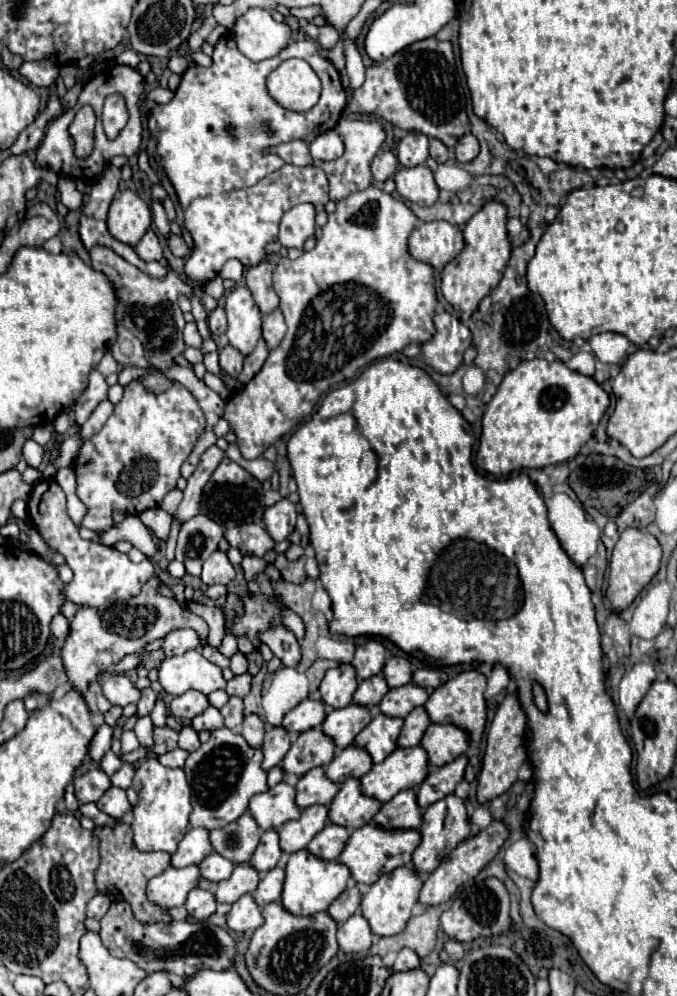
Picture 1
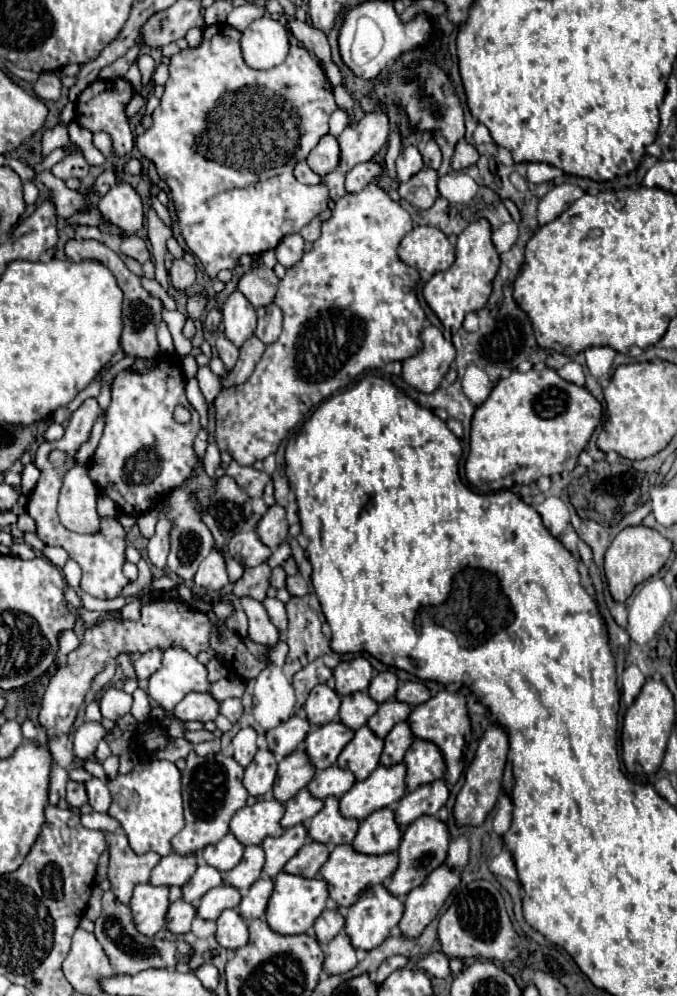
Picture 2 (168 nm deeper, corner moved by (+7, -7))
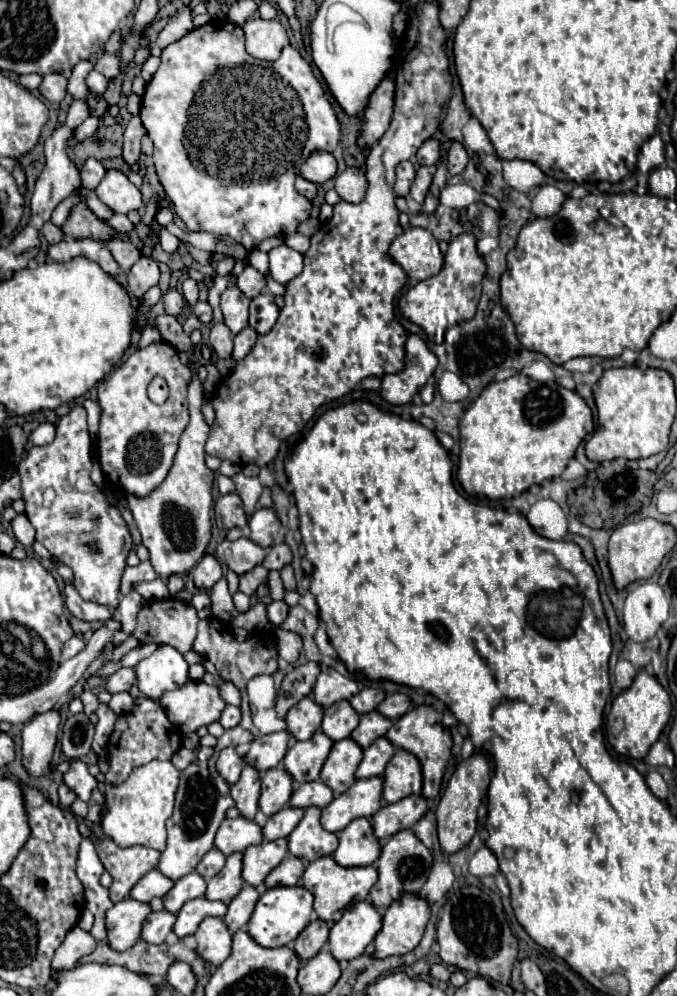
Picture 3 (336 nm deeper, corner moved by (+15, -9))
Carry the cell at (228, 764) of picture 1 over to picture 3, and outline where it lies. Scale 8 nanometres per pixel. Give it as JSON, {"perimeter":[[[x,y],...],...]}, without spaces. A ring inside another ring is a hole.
{"perimeter":[[[186,768],[180,776],[174,814],[166,822],[168,844],[160,856],[158,870],[174,882],[190,874],[196,868],[196,864],[202,860],[202,856],[214,848],[216,830],[224,820],[226,810],[232,806],[234,804],[230,798],[230,786],[224,782],[224,778],[216,770],[210,770],[208,776],[200,776],[200,772],[190,774],[190,770]]]}

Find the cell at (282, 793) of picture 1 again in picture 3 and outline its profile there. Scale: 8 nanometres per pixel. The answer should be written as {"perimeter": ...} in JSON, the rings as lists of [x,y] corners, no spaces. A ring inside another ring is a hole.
{"perimeter":[[[238,816],[234,820],[226,818],[220,824],[214,846],[224,856],[230,856],[232,852],[244,852],[248,846],[260,844],[260,842],[262,842],[262,828],[256,822],[244,820],[242,816]]]}

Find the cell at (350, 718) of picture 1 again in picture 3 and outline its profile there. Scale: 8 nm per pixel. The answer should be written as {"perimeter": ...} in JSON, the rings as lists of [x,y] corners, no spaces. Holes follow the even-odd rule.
{"perimeter":[[[316,732],[310,740],[294,742],[284,756],[284,768],[294,782],[314,782],[322,770],[324,760],[332,748],[332,740],[324,732]]]}

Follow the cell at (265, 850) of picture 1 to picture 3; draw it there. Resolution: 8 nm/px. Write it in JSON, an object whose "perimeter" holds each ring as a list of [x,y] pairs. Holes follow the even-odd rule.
{"perimeter":[[[234,852],[226,858],[224,868],[208,882],[206,898],[230,904],[230,900],[240,892],[244,884],[240,872],[242,872],[242,854]]]}

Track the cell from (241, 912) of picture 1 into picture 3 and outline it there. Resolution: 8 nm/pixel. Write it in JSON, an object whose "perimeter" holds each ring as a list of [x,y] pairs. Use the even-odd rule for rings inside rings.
{"perimeter":[[[206,918],[198,926],[194,938],[198,942],[196,952],[206,964],[220,966],[230,956],[232,934],[228,932],[228,928],[224,928],[222,918]]]}

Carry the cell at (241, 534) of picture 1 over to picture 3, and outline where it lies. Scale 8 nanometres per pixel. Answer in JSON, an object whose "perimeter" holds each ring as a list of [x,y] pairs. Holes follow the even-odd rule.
{"perimeter":[[[240,538],[236,542],[224,540],[218,546],[218,554],[216,556],[232,572],[236,572],[238,576],[242,576],[242,574],[250,572],[252,568],[256,568],[258,564],[262,564],[266,552],[264,552],[264,548],[260,548],[258,544],[254,544],[250,538]]]}

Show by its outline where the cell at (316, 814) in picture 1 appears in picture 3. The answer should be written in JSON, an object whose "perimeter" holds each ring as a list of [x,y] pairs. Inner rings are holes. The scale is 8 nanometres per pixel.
{"perimeter":[[[262,840],[256,846],[248,846],[244,850],[242,858],[242,878],[250,886],[260,886],[264,878],[274,870],[284,856],[288,854],[288,842],[286,840]]]}

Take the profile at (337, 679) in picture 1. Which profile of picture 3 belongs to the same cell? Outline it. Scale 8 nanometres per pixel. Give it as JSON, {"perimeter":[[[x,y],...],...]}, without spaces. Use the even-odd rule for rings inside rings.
{"perimeter":[[[306,696],[304,700],[300,700],[300,704],[288,710],[284,720],[290,736],[294,736],[296,740],[308,740],[320,728],[322,708],[312,698]]]}

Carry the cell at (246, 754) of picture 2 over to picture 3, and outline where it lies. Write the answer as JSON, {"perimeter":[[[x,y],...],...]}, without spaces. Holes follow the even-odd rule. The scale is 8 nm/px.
{"perimeter":[[[226,748],[226,750],[220,752],[220,758],[218,758],[218,762],[216,762],[216,770],[218,770],[218,774],[220,774],[230,786],[238,782],[242,768],[244,768],[244,760],[236,754],[234,748]]]}

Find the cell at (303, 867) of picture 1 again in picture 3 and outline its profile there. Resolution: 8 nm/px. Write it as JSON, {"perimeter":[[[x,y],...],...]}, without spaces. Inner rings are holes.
{"perimeter":[[[276,886],[266,890],[260,900],[256,902],[256,908],[252,912],[252,918],[248,922],[248,934],[256,944],[262,948],[280,948],[290,946],[298,934],[308,926],[312,914],[312,894],[302,886]]]}

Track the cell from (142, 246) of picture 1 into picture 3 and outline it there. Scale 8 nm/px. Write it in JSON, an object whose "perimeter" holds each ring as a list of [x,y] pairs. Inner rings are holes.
{"perimeter":[[[112,238],[108,242],[108,250],[112,252],[122,272],[128,272],[136,264],[136,260],[142,256],[140,250],[130,240],[122,240],[122,238]]]}

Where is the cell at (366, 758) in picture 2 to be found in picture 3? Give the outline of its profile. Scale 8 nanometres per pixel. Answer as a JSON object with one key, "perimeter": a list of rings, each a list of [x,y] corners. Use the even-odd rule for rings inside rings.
{"perimeter":[[[344,738],[334,742],[322,772],[320,772],[320,782],[332,788],[334,796],[340,796],[340,792],[346,792],[354,782],[356,782],[356,768],[362,760],[362,748],[352,740]]]}

